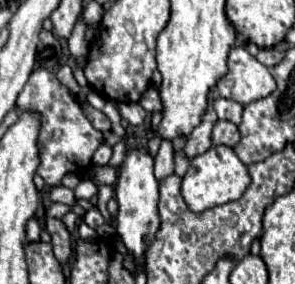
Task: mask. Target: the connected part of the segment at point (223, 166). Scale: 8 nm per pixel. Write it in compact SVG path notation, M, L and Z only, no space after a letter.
M213 145L203 155L197 155L195 159L191 159L189 169L183 177L181 195L183 195L183 199L191 211L201 213L201 211L207 211L211 207L239 199L245 193L249 183L251 183L251 177L247 173L247 167L233 153L233 149L225 147L225 145L219 145L219 147Z

